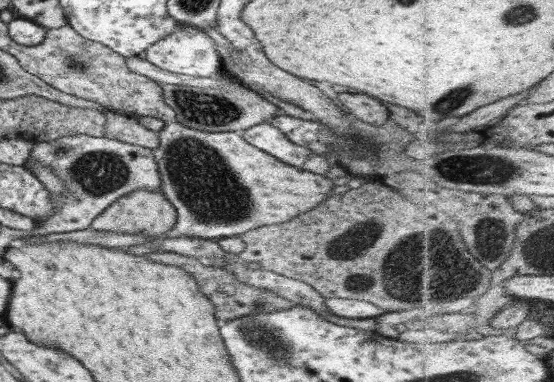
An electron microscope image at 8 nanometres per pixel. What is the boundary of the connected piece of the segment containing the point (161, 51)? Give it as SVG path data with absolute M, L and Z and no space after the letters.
M179 23L173 33L151 44L145 51L144 58L154 66L186 76L212 77L224 68L214 39L207 31L186 23Z

